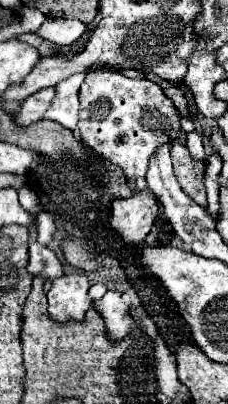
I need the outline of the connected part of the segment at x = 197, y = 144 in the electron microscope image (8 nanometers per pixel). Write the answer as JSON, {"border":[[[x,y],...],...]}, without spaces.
{"border":[[[191,132],[191,134],[187,134],[187,144],[185,144],[187,148],[189,148],[189,152],[193,154],[193,158],[197,158],[197,160],[203,160],[205,158],[205,148],[203,148],[203,140],[201,140],[201,136],[197,134],[197,132]]]}

